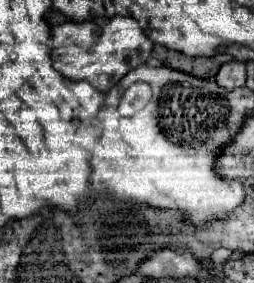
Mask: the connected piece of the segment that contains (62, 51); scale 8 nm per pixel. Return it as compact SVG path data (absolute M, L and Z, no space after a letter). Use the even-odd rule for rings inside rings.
M114 16L98 18L92 22L64 22L50 28L52 36L52 68L70 80L86 80L96 90L108 92L114 88L130 70L146 64L152 52L150 38L144 36L134 18Z

